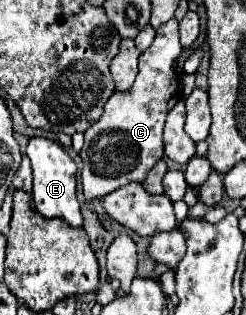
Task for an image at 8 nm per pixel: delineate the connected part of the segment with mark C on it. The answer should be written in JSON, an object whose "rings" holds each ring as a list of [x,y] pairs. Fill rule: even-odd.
{"rings":[[[168,21],[156,31],[156,39],[150,49],[140,55],[140,71],[132,89],[124,93],[114,93],[106,101],[102,117],[84,133],[86,141],[80,151],[84,167],[80,177],[86,199],[102,199],[104,195],[132,181],[142,183],[148,171],[156,165],[156,161],[162,159],[164,121],[170,105],[176,105],[182,95],[176,75],[176,59],[180,57],[180,53],[182,47],[178,41],[178,23]]]}

